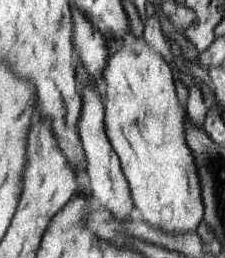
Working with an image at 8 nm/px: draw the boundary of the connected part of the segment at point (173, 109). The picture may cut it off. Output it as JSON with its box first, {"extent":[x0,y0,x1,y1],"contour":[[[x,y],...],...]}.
{"extent":[102,18,204,234],"contour":[[[130,18],[129,19],[129,28],[130,31],[128,31],[124,36],[121,36],[121,39],[116,39],[114,38],[104,38],[106,40],[106,66],[103,68],[102,71],[102,76],[103,76],[103,81],[105,82],[105,88],[103,91],[104,95],[104,108],[105,108],[105,131],[107,134],[107,137],[109,138],[110,144],[113,146],[114,152],[116,152],[116,155],[119,158],[120,164],[121,164],[121,170],[124,174],[124,177],[126,178],[126,181],[128,182],[129,185],[129,190],[130,190],[130,195],[132,198],[132,203],[134,204],[132,210],[133,211],[140,211],[142,213],[142,218],[143,220],[150,224],[150,226],[154,226],[154,228],[158,228],[158,230],[164,232],[164,234],[192,234],[196,232],[198,229],[198,226],[200,226],[201,222],[204,219],[204,202],[202,202],[202,196],[200,192],[200,178],[198,178],[198,174],[196,174],[196,164],[194,164],[195,160],[192,158],[192,151],[191,148],[188,146],[187,140],[186,140],[186,131],[184,128],[185,125],[185,118],[187,118],[187,109],[182,107],[180,105],[180,102],[178,101],[178,96],[176,95],[176,86],[174,85],[174,77],[172,76],[174,70],[172,70],[171,66],[164,60],[164,57],[152,46],[149,45],[146,40],[144,40],[144,37],[139,37],[136,36],[132,31],[131,31],[131,24],[130,24]]]}

